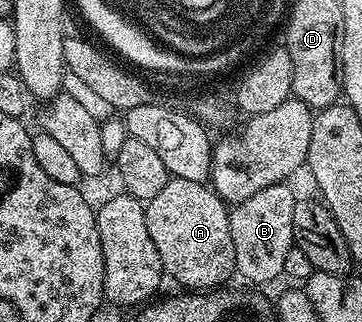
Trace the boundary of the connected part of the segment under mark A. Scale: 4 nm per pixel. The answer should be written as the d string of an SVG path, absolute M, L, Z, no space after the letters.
M176 176L169 178L157 197L145 204L146 227L158 251L164 272L170 279L172 277L178 284L184 286L181 288L190 291L208 291L223 286L225 284L223 282L235 274L234 239L230 234L228 212L227 204L217 197L211 186Z

